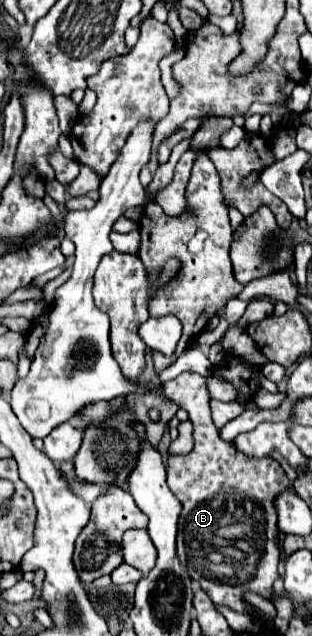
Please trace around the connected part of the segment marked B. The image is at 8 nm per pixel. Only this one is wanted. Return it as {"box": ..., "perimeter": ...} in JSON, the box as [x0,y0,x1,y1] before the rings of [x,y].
{"box":[163,372,293,614],"perimeter":[[[183,372],[163,384],[163,394],[189,412],[195,428],[195,448],[189,454],[169,454],[167,460],[167,484],[183,506],[177,530],[177,556],[213,604],[251,614],[251,606],[243,602],[245,592],[257,592],[267,600],[273,596],[271,586],[277,580],[281,556],[275,498],[283,490],[293,490],[293,484],[275,460],[247,458],[235,450],[233,442],[225,442],[219,436],[219,428],[211,420],[207,378]]]}

